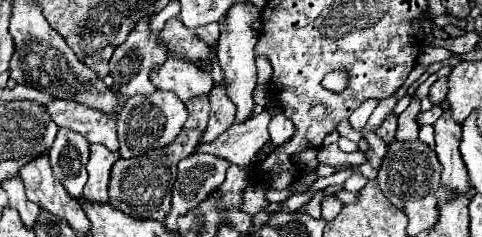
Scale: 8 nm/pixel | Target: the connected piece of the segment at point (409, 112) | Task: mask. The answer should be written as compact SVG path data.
M411 96L411 104L407 110L399 116L399 128L397 128L397 140L415 140L419 126L415 124L415 112L421 110L421 100Z

